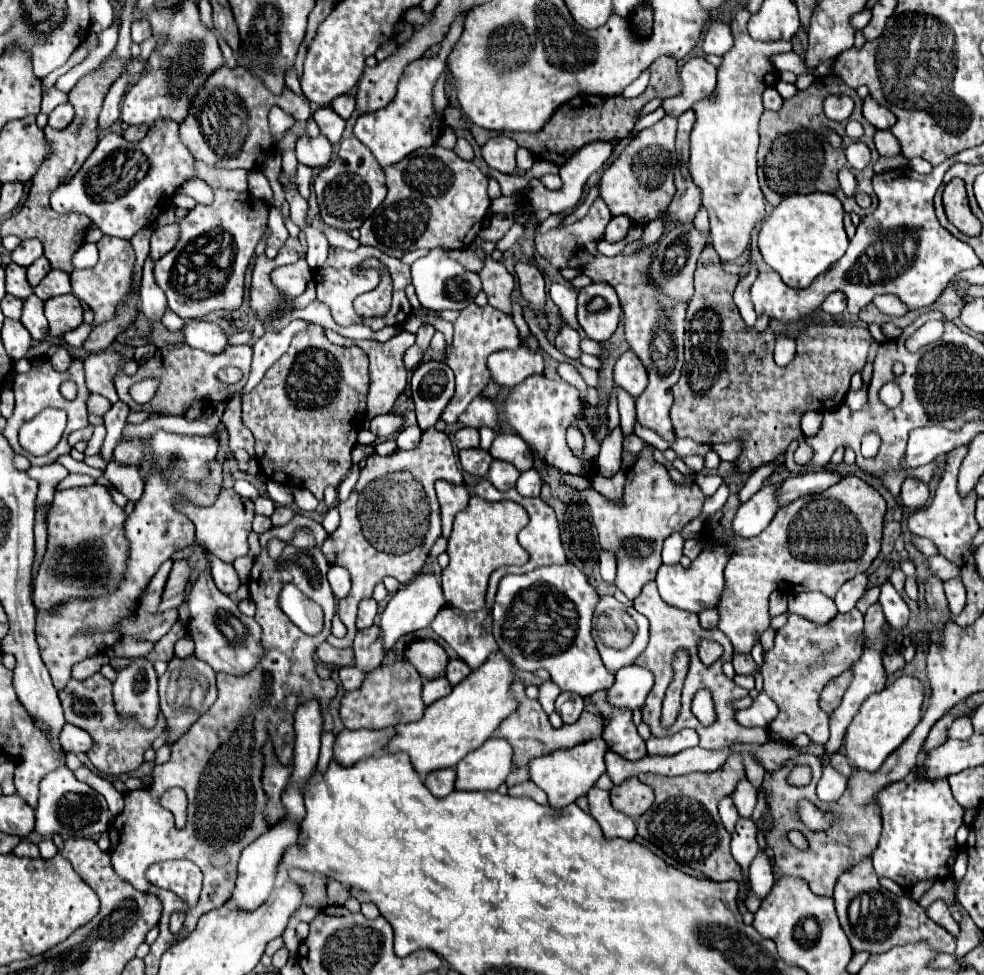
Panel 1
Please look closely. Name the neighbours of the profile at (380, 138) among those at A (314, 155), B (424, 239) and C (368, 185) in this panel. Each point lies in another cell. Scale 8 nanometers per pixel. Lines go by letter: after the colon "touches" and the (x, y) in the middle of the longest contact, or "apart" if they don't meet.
A: apart
B: touches (408, 154)
C: touches (369, 150)

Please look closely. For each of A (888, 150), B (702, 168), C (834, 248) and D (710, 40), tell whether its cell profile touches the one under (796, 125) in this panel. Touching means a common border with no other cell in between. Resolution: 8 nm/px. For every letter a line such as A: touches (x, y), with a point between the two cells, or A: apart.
A: touches (874, 144)
B: touches (756, 159)
C: touches (814, 192)
D: apart

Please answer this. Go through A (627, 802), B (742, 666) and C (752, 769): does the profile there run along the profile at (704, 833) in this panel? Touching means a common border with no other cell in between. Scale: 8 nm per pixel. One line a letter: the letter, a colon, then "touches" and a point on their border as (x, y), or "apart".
A: touches (652, 798)
B: apart
C: touches (744, 765)

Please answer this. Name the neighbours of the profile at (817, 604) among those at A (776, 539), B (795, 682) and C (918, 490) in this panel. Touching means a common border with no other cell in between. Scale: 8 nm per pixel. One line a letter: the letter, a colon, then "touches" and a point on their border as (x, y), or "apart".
A: touches (811, 591)
B: touches (812, 620)
C: apart

